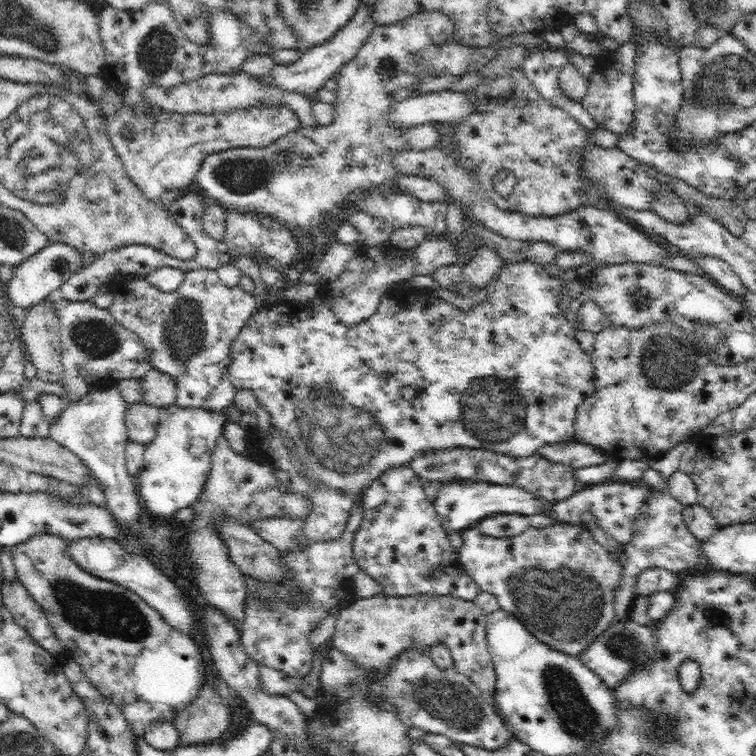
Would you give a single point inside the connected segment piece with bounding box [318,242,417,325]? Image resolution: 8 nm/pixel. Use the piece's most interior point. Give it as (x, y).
(355, 296)

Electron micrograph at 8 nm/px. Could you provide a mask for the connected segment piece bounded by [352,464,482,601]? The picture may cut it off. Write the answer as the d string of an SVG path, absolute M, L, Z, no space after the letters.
M390 464L390 467L391 469L385 470L380 478L373 480L359 498L363 508L363 519L352 541L352 552L357 566L380 584L383 594L387 597L426 594L452 595L468 601L474 600L482 590L462 568L459 555L452 549L449 534L442 527L433 502L427 497L422 479L409 464L396 466Z

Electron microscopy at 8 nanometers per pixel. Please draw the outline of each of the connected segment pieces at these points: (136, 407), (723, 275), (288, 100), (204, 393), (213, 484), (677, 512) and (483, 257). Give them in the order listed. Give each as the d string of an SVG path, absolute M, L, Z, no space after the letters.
M145 402L128 404L125 426L129 440L147 446L156 438L161 407Z
M696 256L694 260L702 266L704 273L707 273L707 276L714 280L716 285L729 291L733 296L740 297L746 292L747 288L743 281L724 260L714 256Z
M242 69L233 73L212 73L205 77L197 78L189 83L184 82L174 88L160 88L159 86L148 86L144 90L144 100L150 101L155 107L170 113L192 113L203 112L228 112L228 110L238 110L238 108L249 105L260 106L260 104L277 104L278 106L288 106L297 116L301 126L306 128L318 125L313 119L311 100L308 96L296 91L288 91L266 81L260 81L258 76L250 74Z
M200 268L188 271L181 286L173 292L166 293L150 285L144 276L136 275L135 278L130 278L127 276L129 273L122 273L123 275L126 275L126 292L114 292L114 302L108 309L124 328L140 337L153 368L174 379L175 405L180 408L190 407L216 412L233 405L236 388L230 381L227 365L232 360L231 348L237 336L246 322L257 312L254 295L245 292L239 286L225 286L219 278L218 271L214 269Z
M222 433L217 440L215 449L211 454L211 469L208 480L203 488L202 494L199 496L197 503L194 505L194 518L192 518L191 526L184 533L181 545L184 546L182 560L184 560L191 569L194 569L194 578L192 583L196 590L208 600L210 606L220 610L220 613L232 619L234 627L238 633L242 633L245 620L245 575L236 566L236 563L228 556L227 546L221 539L217 526L226 518L232 517L245 526L252 520L260 517L268 518L271 516L286 515L286 517L304 518L312 508L311 502L306 500L299 494L294 494L281 485L277 481L273 469L267 464L261 464L257 460L249 459L246 455L236 453L232 446L228 445L226 435Z
M666 484L663 488L658 490L653 488L652 491L654 494L646 502L646 511L642 512L642 516L636 520L636 528L634 528L630 544L623 546L623 550L626 551L626 562L624 562L622 582L620 582L620 586L616 590L616 598L614 598L615 621L625 621L630 618L634 600L637 598L636 580L638 580L639 574L647 568L662 567L677 574L712 569L709 568L704 555L702 555L700 541L696 540L696 537L689 532L683 521L684 503L671 495Z
M488 246L476 247L476 255L462 268L466 285L472 290L488 288L500 276L503 263L498 254Z

